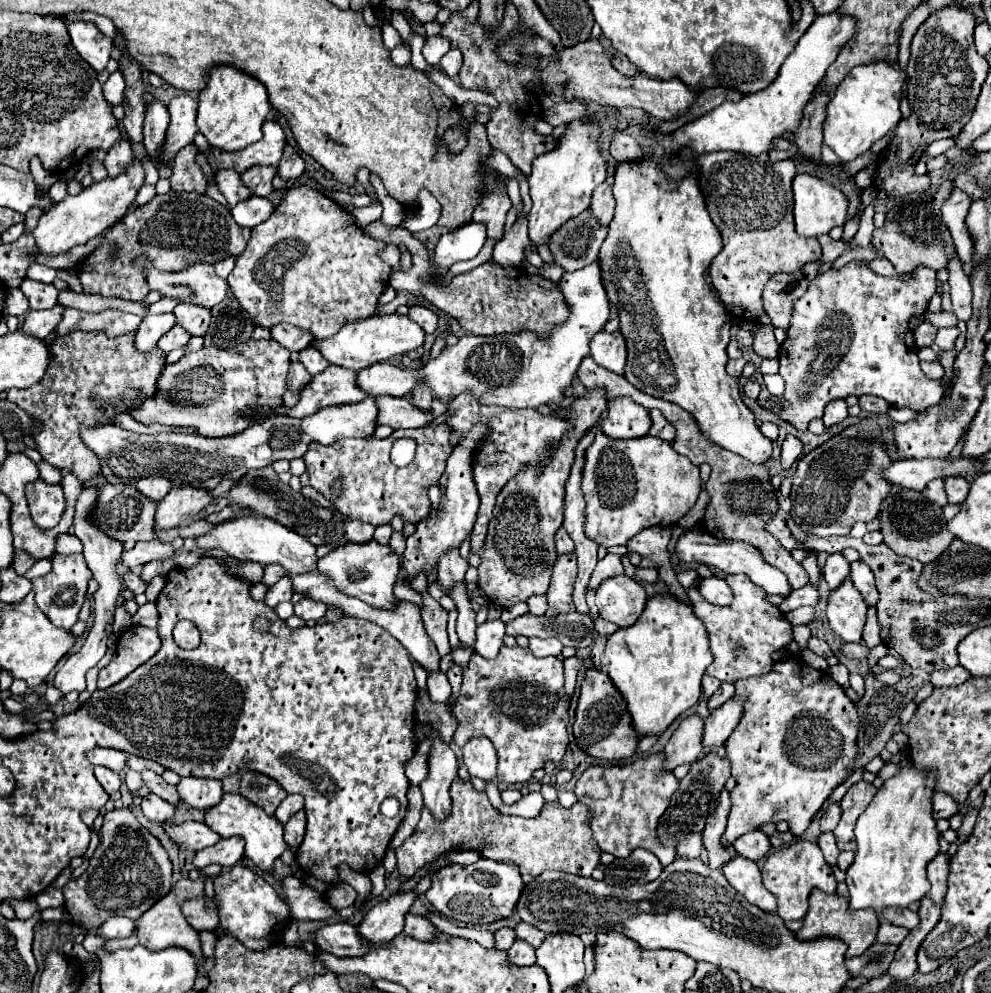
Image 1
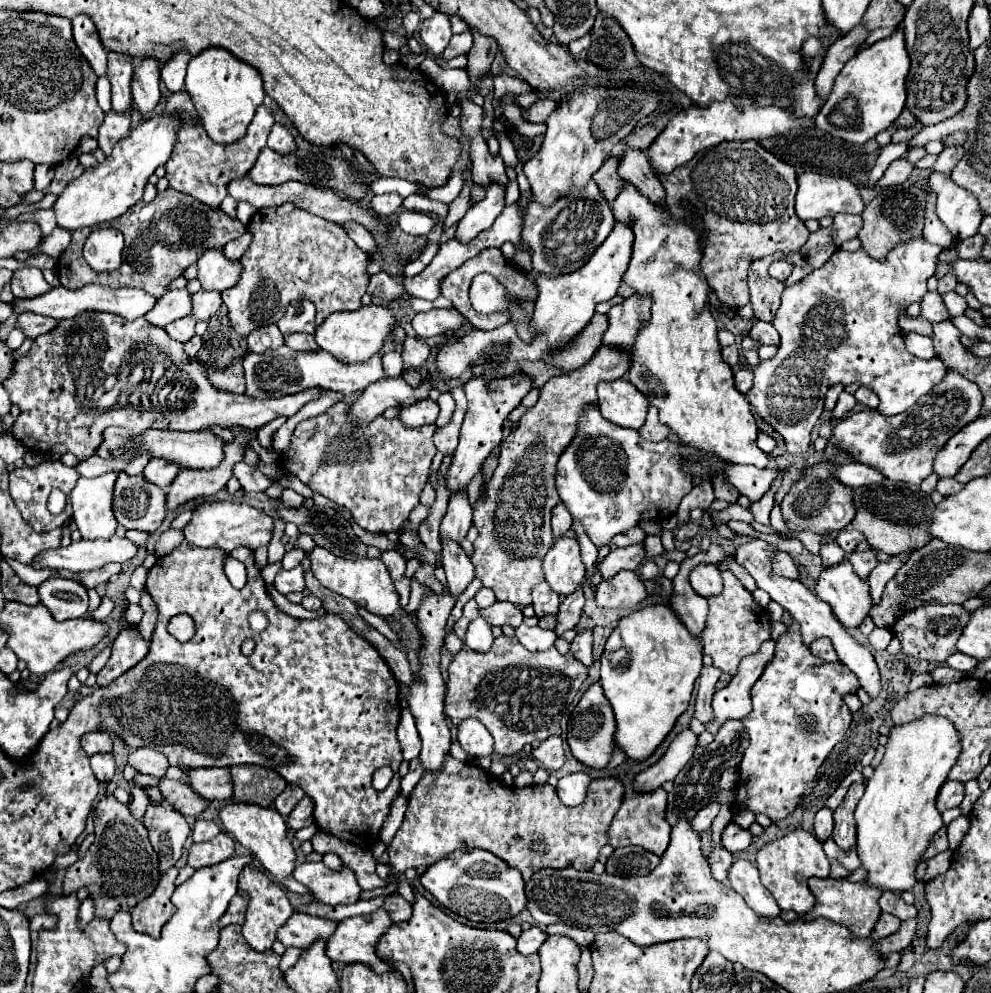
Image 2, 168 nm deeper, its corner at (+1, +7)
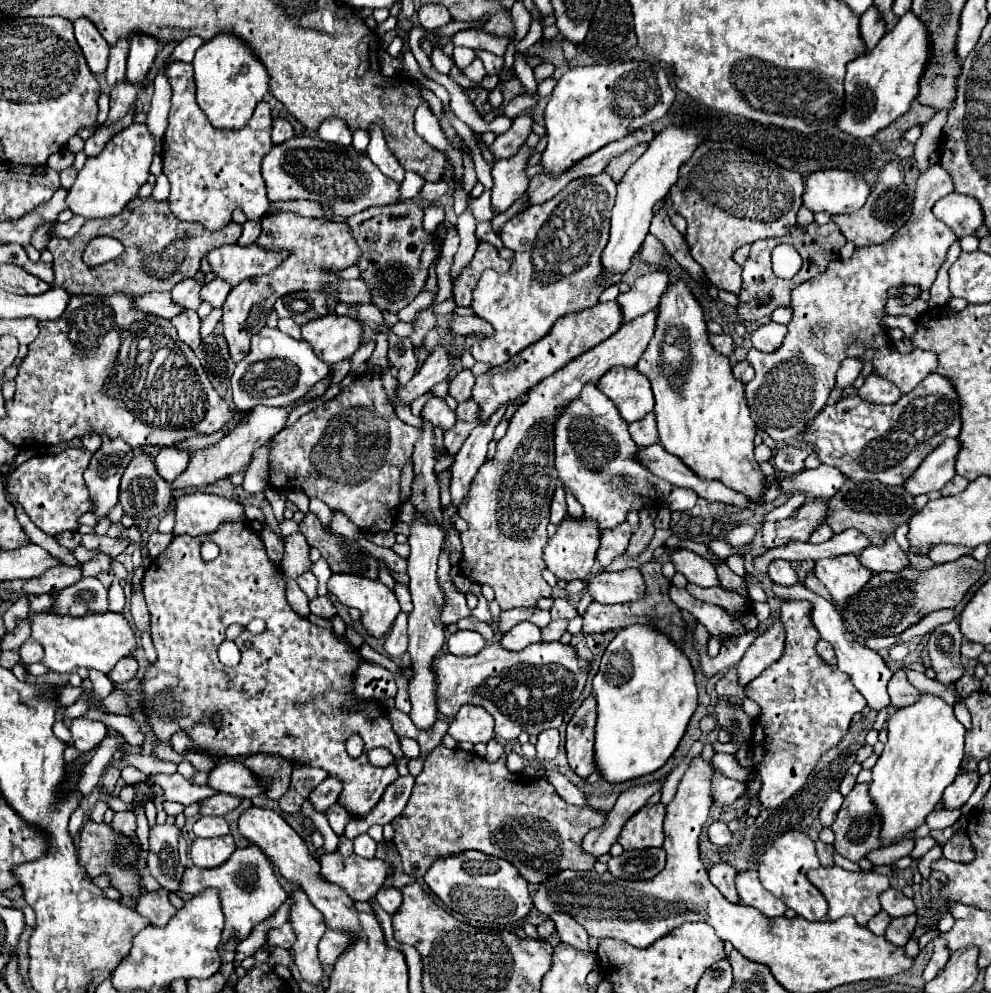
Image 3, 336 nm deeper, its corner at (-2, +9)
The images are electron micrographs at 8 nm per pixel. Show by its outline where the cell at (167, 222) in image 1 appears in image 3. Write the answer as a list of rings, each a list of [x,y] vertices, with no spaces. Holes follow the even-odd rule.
[[[131,199],[127,207],[113,217],[107,219],[91,219],[87,221],[77,235],[71,239],[53,237],[47,249],[53,253],[53,273],[55,281],[51,287],[61,287],[69,295],[77,293],[99,293],[109,295],[115,291],[123,291],[127,295],[145,295],[151,291],[171,291],[179,281],[187,277],[195,277],[199,271],[201,257],[215,247],[237,243],[241,237],[241,225],[231,221],[219,231],[209,231],[201,223],[183,223],[173,219],[165,201],[149,199]],[[99,235],[115,237],[123,243],[125,251],[109,265],[101,265],[89,269],[81,255],[87,243]]]

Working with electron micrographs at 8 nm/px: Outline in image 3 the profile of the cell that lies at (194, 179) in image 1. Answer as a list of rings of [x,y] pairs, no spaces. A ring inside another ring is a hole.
[[[173,63],[165,67],[171,85],[169,127],[163,137],[163,173],[171,183],[169,207],[181,221],[197,221],[203,227],[217,231],[231,221],[235,209],[243,209],[247,219],[259,221],[269,201],[261,177],[261,159],[271,151],[271,109],[265,101],[255,107],[251,121],[239,131],[223,131],[211,127],[195,101],[193,65]]]

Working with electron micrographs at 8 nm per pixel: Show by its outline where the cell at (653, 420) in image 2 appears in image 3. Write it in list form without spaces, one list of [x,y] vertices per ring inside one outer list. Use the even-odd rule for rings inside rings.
[[[649,413],[647,417],[643,417],[635,423],[629,423],[629,433],[631,433],[631,439],[639,447],[647,447],[647,445],[657,443],[659,437],[657,437],[657,431],[655,431],[655,415]]]

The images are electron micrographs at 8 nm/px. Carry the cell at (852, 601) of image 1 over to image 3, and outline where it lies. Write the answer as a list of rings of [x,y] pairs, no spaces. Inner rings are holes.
[[[851,553],[815,561],[815,575],[837,603],[847,603],[847,599],[855,595],[873,573],[861,565],[857,553]]]

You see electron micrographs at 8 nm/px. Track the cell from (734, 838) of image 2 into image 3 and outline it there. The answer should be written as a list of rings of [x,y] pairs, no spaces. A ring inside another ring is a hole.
[[[713,821],[713,823],[707,827],[707,837],[709,837],[709,841],[711,841],[713,845],[719,845],[719,847],[729,845],[729,841],[731,841],[731,833],[729,833],[727,825],[721,823],[721,821]]]

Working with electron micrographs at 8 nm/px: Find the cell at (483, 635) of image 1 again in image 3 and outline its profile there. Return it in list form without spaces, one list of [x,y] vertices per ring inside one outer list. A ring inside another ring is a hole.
[[[457,631],[447,639],[451,655],[475,655],[485,647],[485,639],[475,631]]]

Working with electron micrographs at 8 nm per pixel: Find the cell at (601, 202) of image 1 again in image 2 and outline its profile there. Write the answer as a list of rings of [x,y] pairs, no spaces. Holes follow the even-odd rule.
[[[610,157],[608,161],[606,161],[606,165],[602,165],[600,169],[598,169],[598,173],[592,177],[594,181],[596,181],[596,185],[598,185],[598,189],[604,193],[604,197],[606,197],[606,201],[614,201],[616,199],[616,195],[618,195],[618,191],[620,191],[620,177],[618,177],[618,173],[616,173],[616,165],[618,165],[620,161],[616,159],[616,157]]]

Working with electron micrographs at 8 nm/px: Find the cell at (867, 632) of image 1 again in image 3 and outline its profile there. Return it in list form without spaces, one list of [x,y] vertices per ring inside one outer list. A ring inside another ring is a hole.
[[[941,545],[941,547],[933,547],[929,551],[929,559],[933,563],[947,563],[947,561],[957,561],[963,555],[971,555],[973,549],[961,547],[961,545]]]

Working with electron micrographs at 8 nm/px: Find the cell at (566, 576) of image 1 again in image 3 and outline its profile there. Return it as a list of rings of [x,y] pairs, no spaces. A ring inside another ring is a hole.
[[[565,517],[557,525],[557,533],[547,541],[543,549],[543,557],[547,563],[547,569],[557,575],[557,579],[573,581],[573,579],[587,579],[591,573],[591,567],[595,563],[595,551],[599,549],[599,525],[593,519],[581,517],[581,519],[571,519]]]

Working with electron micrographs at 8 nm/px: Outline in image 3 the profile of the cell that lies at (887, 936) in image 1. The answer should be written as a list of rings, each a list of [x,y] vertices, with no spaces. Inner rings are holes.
[[[879,911],[879,913],[867,923],[867,929],[873,931],[875,935],[885,935],[885,929],[887,929],[889,921],[891,921],[891,917],[889,917],[885,911]]]

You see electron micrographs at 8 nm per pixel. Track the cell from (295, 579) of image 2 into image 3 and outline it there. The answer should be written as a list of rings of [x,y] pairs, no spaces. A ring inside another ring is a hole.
[[[311,571],[303,573],[297,577],[297,585],[303,589],[303,593],[309,597],[309,599],[315,599],[317,597],[317,579]]]

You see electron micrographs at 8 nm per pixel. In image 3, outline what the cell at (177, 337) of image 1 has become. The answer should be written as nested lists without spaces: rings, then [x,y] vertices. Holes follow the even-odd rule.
[[[183,311],[181,315],[173,317],[171,323],[175,325],[179,339],[185,341],[191,349],[197,349],[201,345],[201,335],[199,335],[199,317],[197,311]]]

